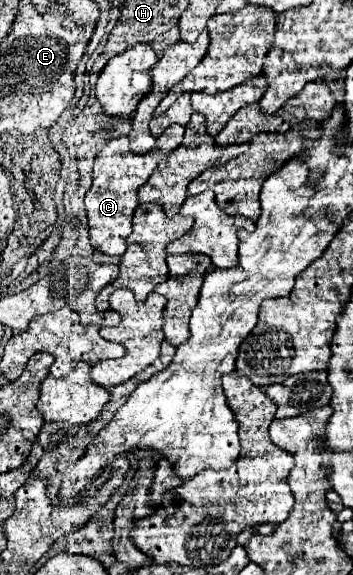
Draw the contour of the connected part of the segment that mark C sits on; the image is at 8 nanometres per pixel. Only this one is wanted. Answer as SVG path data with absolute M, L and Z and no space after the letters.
M171 125L167 131L157 139L155 149L145 155L141 161L139 157L127 157L133 154L129 148L129 138L121 136L105 145L105 149L99 153L93 165L93 185L85 195L85 207L87 207L87 219L89 219L89 237L93 249L121 257L125 253L125 239L131 233L131 217L135 213L135 207L139 205L137 189L149 179L153 173L153 167L157 167L159 159L171 151L175 151L185 135L185 127Z

